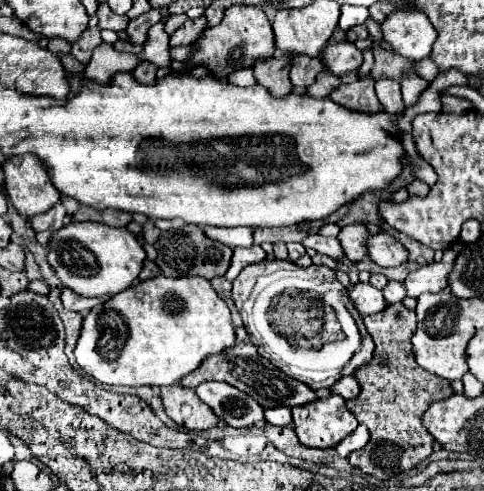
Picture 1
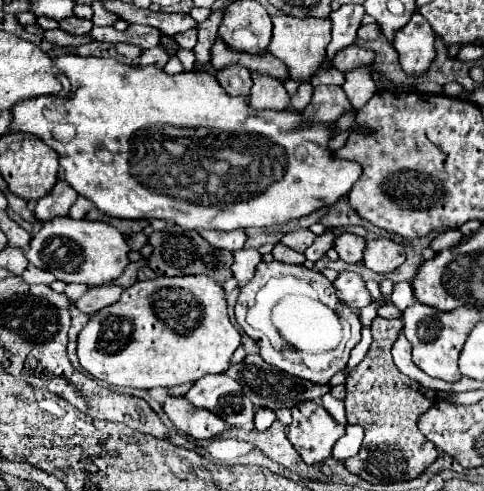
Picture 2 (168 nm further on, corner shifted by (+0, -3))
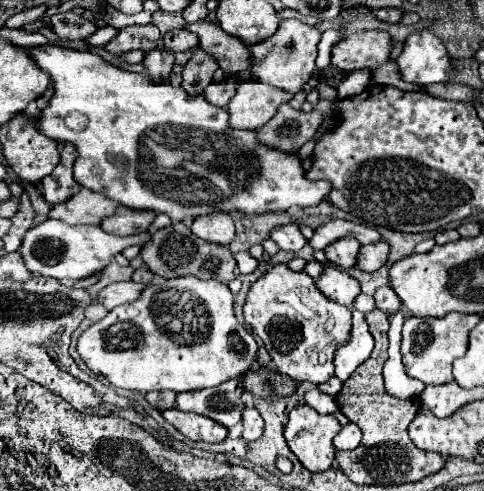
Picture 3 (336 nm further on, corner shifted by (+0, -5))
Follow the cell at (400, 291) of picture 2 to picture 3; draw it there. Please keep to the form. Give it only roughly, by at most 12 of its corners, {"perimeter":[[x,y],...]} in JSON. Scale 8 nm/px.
{"perimeter":[[408,310],[390,320],[390,350],[382,372],[388,392],[412,398],[422,382],[406,376],[400,356],[400,332]]}

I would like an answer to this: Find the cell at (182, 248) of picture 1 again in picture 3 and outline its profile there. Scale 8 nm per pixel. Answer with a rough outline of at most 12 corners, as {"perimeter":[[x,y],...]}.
{"perimeter":[[182,222],[156,230],[140,252],[162,278],[230,282],[226,246],[196,238]]}

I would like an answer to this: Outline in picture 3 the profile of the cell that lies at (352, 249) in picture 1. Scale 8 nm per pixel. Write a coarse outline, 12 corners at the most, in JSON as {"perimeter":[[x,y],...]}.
{"perimeter":[[340,238],[326,248],[326,258],[340,268],[356,266],[360,242]]}

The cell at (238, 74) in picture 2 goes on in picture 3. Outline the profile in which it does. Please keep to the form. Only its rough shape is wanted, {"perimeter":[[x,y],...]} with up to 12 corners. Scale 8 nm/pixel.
{"perimeter":[[238,76],[204,88],[204,98],[214,106],[228,106]]}

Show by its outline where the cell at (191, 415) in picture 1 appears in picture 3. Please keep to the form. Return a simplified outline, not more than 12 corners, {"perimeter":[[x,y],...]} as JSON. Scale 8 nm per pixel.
{"perimeter":[[194,412],[162,416],[188,440],[222,442],[228,430]]}

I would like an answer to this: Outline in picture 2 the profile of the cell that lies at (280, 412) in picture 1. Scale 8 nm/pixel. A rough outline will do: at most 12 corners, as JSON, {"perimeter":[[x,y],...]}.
{"perimeter":[[266,408],[254,414],[254,428],[266,430],[276,414]]}

